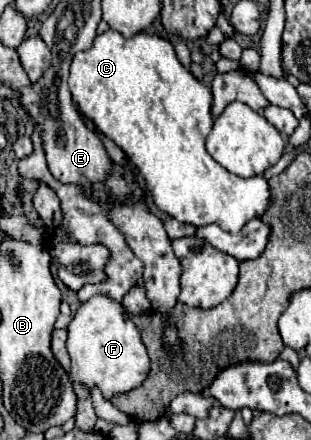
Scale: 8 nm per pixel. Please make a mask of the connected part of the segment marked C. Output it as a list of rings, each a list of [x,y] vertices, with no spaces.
[[[106,30],[94,38],[88,50],[74,56],[68,84],[82,114],[88,116],[106,138],[120,146],[144,176],[146,188],[152,192],[152,200],[162,212],[180,222],[194,224],[196,228],[216,222],[228,232],[238,232],[248,220],[262,216],[266,210],[270,192],[268,182],[262,176],[240,178],[222,168],[206,152],[204,142],[214,126],[214,118],[210,114],[212,92],[180,64],[170,40],[152,32],[138,32],[126,38],[116,30]]]

